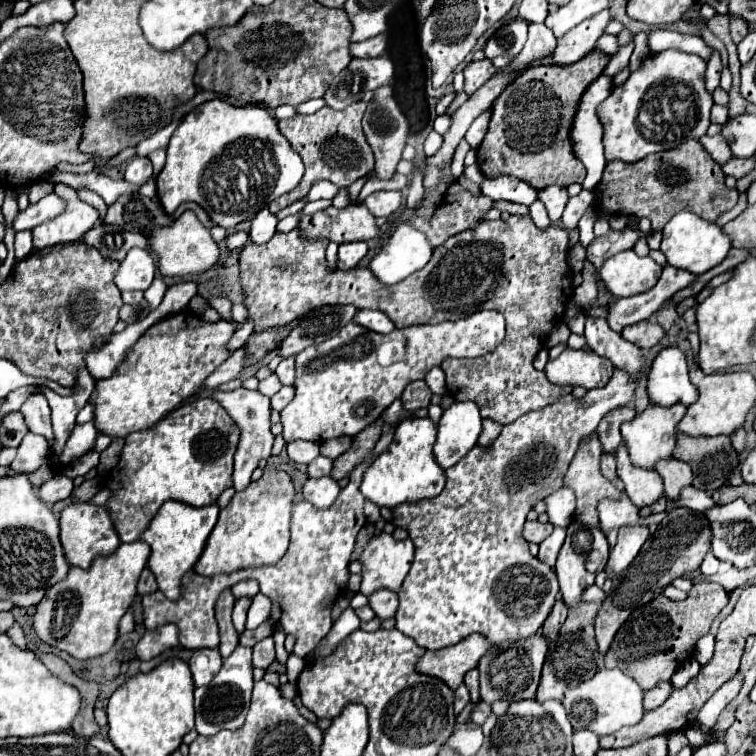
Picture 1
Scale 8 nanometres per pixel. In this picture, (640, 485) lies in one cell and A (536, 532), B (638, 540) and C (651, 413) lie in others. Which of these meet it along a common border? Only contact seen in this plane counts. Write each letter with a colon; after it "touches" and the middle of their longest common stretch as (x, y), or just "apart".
A: apart
B: apart
C: touches (632, 462)

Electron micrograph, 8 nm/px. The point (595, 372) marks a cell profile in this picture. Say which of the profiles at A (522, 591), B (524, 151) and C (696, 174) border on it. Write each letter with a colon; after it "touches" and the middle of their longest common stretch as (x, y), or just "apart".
A: touches (605, 385)
B: apart
C: apart

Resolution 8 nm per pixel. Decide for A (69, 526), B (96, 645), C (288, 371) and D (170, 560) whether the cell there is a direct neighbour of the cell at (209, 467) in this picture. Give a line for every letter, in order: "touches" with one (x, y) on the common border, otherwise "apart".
A: touches (113, 522)
B: touches (131, 541)
C: apart
D: touches (173, 500)

